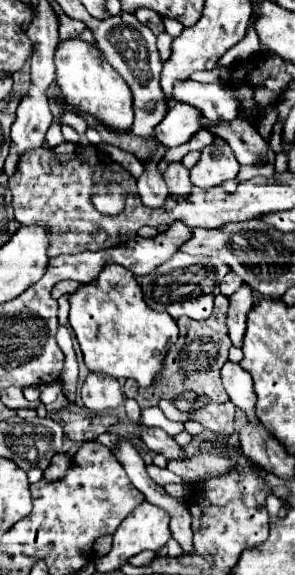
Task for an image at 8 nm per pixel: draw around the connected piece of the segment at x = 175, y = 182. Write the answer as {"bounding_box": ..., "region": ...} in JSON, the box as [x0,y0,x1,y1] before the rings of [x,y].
{"bounding_box":[163,163,193,199],"region":[[[171,163],[163,177],[169,187],[169,197],[173,199],[183,199],[183,195],[187,195],[187,191],[191,191],[193,187],[189,179],[189,169],[185,169],[183,163]]]}

